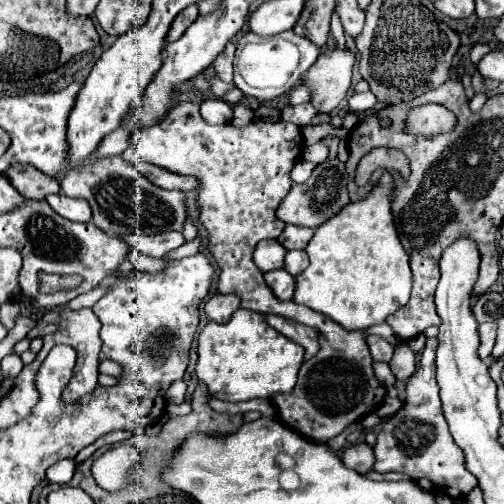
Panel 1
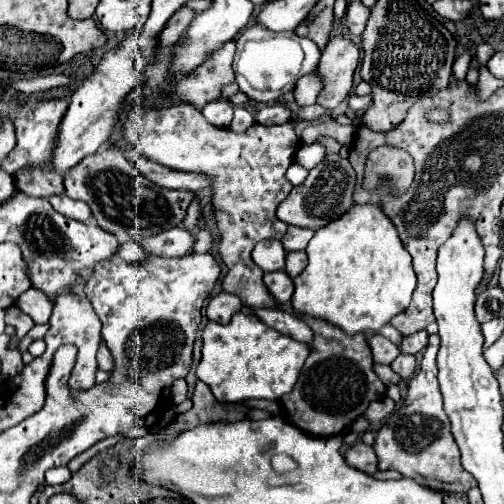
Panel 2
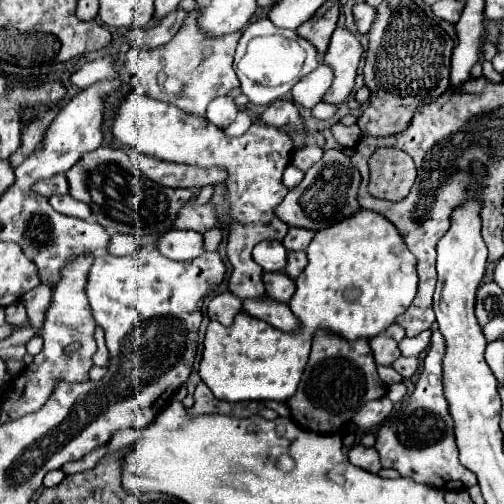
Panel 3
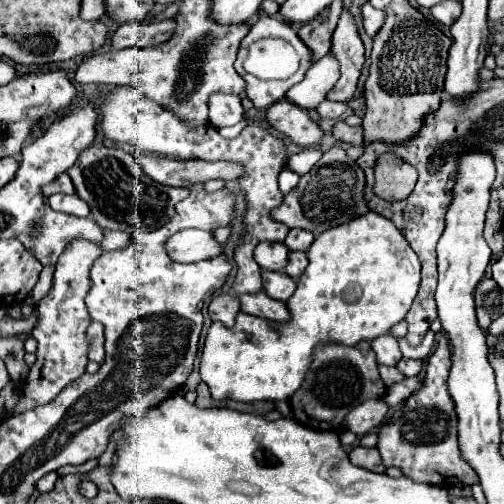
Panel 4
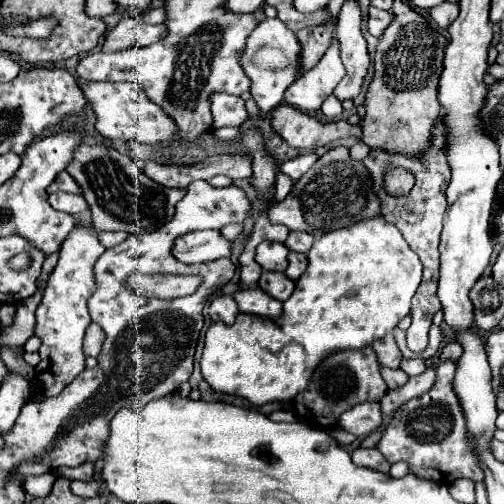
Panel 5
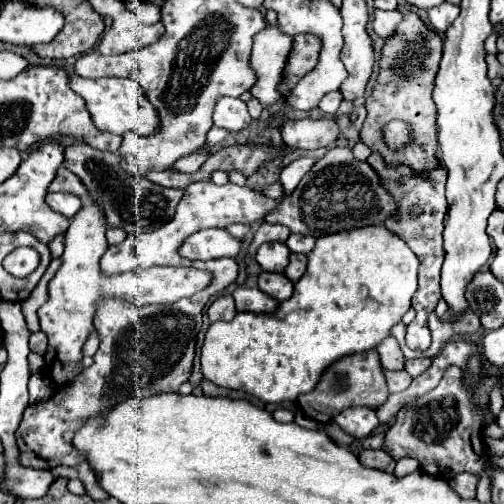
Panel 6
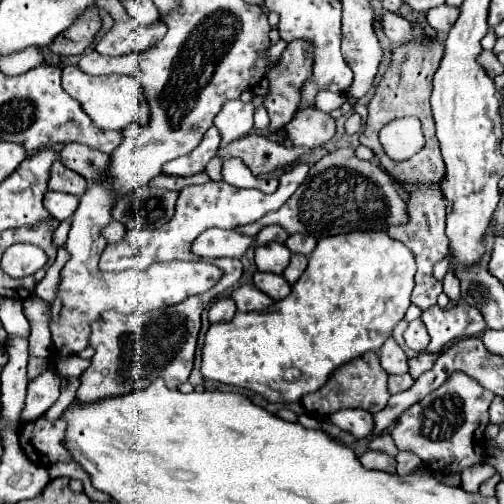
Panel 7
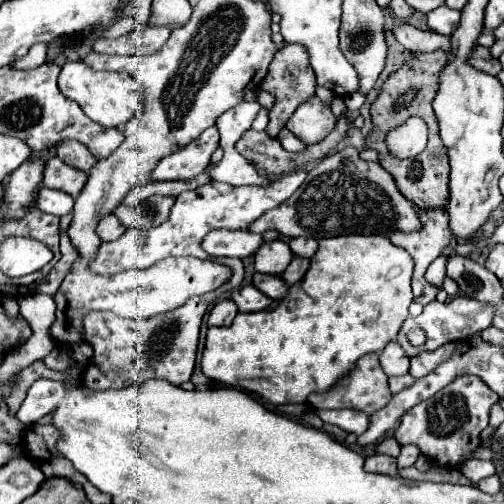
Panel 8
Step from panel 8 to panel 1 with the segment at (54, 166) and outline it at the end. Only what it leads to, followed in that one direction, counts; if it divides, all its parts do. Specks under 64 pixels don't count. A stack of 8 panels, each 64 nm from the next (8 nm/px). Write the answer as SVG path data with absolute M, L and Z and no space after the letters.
M12 164L4 172L4 176L22 196L28 196L32 200L44 200L48 194L60 192L60 182L56 178L44 176L30 164Z

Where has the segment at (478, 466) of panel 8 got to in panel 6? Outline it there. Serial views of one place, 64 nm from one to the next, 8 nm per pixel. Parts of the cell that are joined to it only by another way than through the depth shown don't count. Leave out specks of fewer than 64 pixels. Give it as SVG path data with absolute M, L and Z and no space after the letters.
M460 474L460 478L454 478L450 482L452 490L460 496L460 498L474 498L476 496L476 484L478 484L478 478L472 476L472 474Z

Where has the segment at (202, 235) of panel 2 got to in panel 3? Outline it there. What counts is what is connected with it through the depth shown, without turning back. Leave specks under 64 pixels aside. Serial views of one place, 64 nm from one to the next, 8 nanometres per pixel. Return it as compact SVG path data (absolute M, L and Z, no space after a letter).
M212 228L212 230L208 230L208 232L204 232L204 250L208 250L208 252L212 252L212 250L216 250L218 248L218 244L220 244L220 240L222 240L222 232L220 230L216 230L216 228Z

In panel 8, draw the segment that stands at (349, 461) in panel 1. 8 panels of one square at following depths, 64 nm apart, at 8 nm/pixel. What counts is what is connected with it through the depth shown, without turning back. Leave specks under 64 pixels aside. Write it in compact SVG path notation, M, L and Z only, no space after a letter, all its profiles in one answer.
M374 454L374 456L366 456L366 464L364 464L366 472L380 472L380 474L388 474L388 476L396 476L396 458L386 456L386 454Z

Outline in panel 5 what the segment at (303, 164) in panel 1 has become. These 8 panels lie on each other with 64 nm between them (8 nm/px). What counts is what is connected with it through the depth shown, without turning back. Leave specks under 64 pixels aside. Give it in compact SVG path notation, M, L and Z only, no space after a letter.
M278 172L278 180L276 180L276 200L284 200L286 194L292 190L294 180L290 176L284 176L284 172Z

